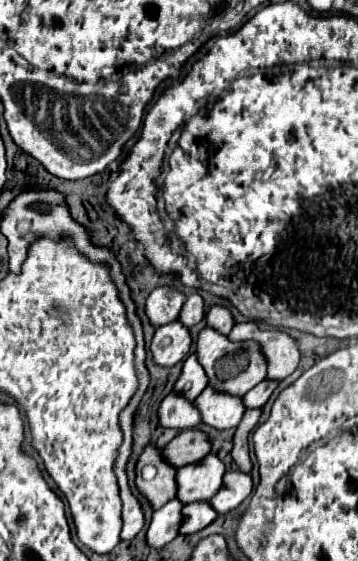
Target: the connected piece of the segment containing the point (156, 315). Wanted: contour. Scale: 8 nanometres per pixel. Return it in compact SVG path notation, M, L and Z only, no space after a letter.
M158 287L146 299L146 315L152 327L168 325L178 319L178 313L184 305L184 295L174 287Z

